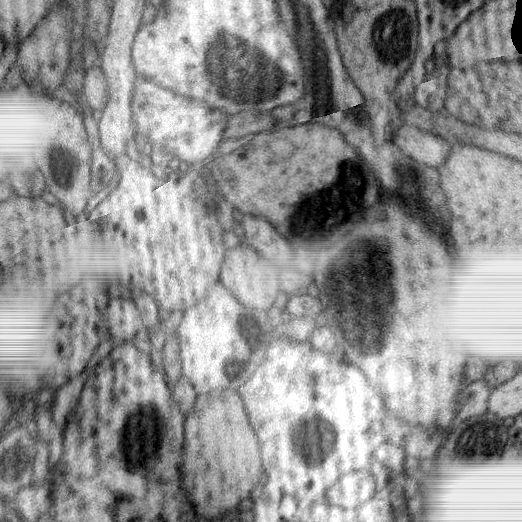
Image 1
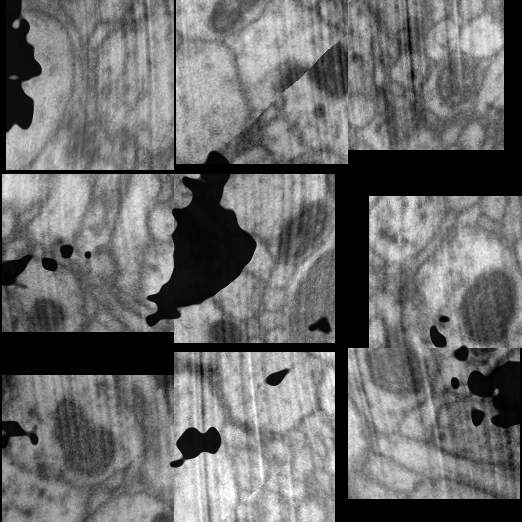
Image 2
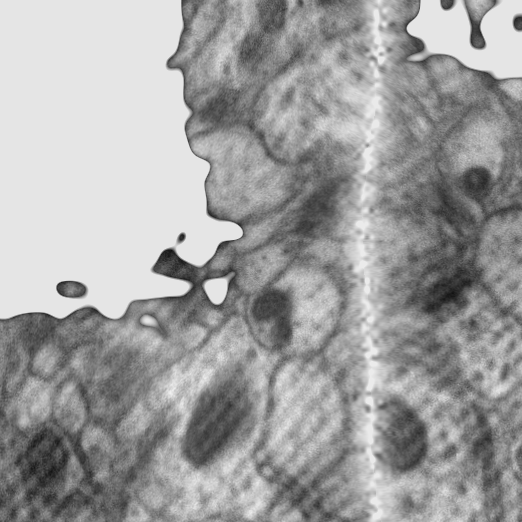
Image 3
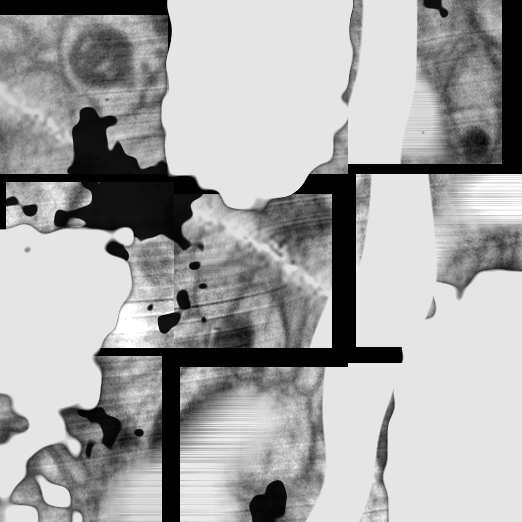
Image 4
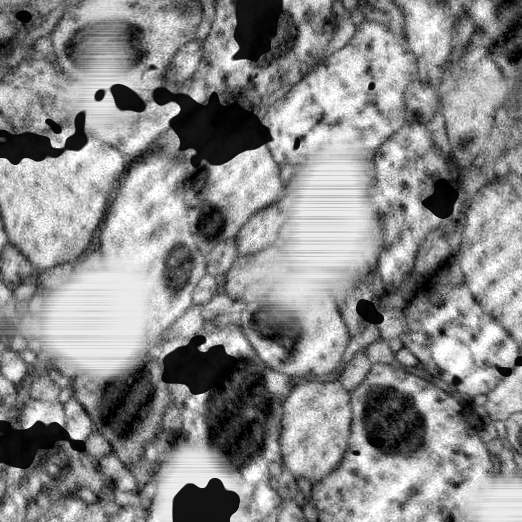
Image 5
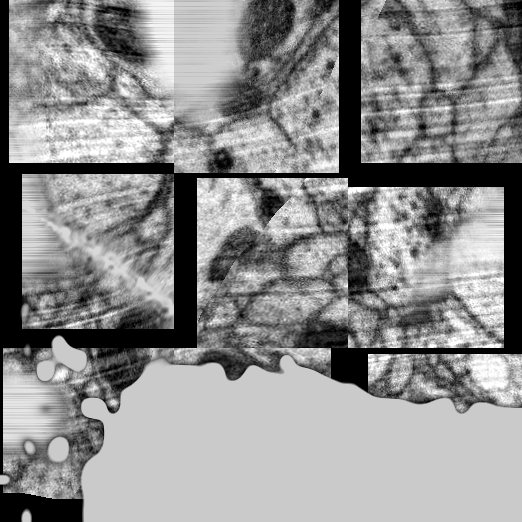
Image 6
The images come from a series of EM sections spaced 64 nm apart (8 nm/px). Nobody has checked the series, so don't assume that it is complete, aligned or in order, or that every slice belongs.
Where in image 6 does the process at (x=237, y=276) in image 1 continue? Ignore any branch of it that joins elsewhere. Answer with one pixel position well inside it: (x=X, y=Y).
(x=293, y=301)

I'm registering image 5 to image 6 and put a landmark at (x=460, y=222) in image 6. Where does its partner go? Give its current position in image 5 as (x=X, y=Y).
(x=490, y=181)

